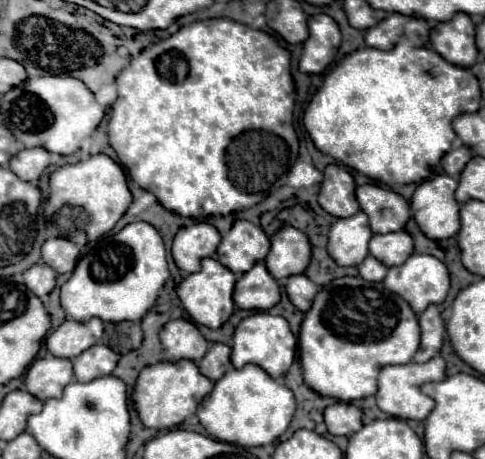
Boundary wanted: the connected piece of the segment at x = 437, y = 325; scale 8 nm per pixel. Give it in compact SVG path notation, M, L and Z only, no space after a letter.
M430 305L418 319L422 329L422 341L420 341L418 353L414 355L414 361L426 363L428 359L440 353L440 347L444 341L444 319L440 317L440 311L436 305Z

